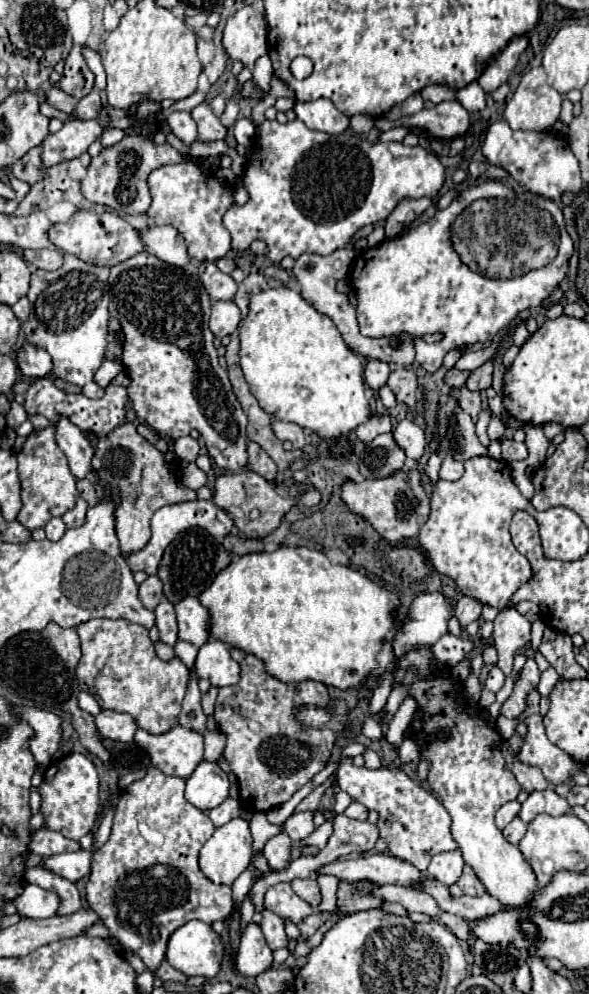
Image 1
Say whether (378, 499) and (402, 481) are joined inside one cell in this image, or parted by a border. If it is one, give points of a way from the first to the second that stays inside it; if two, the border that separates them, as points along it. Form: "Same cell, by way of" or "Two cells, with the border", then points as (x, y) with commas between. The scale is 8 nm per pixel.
Same cell, by way of (391, 493)

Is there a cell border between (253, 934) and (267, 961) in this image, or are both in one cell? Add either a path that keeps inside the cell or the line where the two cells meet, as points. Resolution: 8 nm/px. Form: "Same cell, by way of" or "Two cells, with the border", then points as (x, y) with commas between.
Same cell, by way of (253, 960)

